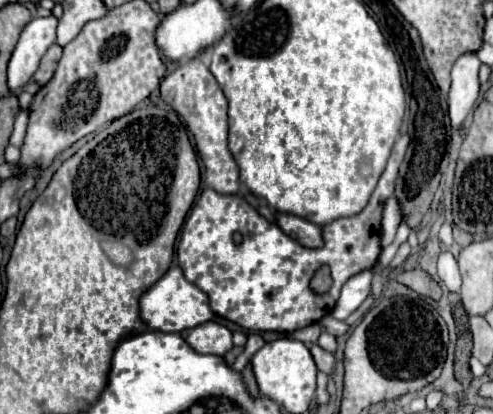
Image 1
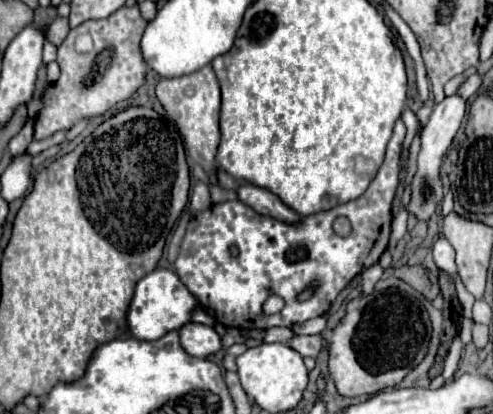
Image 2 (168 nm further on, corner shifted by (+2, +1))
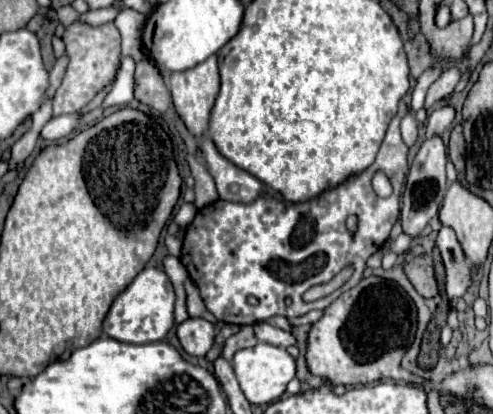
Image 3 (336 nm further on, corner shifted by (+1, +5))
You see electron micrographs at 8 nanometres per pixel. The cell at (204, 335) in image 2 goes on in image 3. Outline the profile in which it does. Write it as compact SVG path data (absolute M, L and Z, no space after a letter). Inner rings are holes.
M192 317L180 323L176 333L184 351L194 357L204 357L214 345L214 337L216 337L214 325L202 317Z

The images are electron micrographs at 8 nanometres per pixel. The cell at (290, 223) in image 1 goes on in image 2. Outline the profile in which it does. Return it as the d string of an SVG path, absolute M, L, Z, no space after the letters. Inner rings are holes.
M241 183L237 187L237 199L253 209L257 209L257 213L265 213L269 217L277 217L279 221L299 221L299 215L289 209L275 193L251 185L251 183Z

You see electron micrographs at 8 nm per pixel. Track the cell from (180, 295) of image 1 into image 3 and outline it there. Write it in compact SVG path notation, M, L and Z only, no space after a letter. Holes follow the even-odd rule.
M146 267L114 299L114 303L108 311L108 317L104 321L104 333L108 337L124 341L124 343L160 341L166 337L166 333L174 325L174 303L176 303L174 285L170 285L170 279L166 277L166 273L156 267Z

